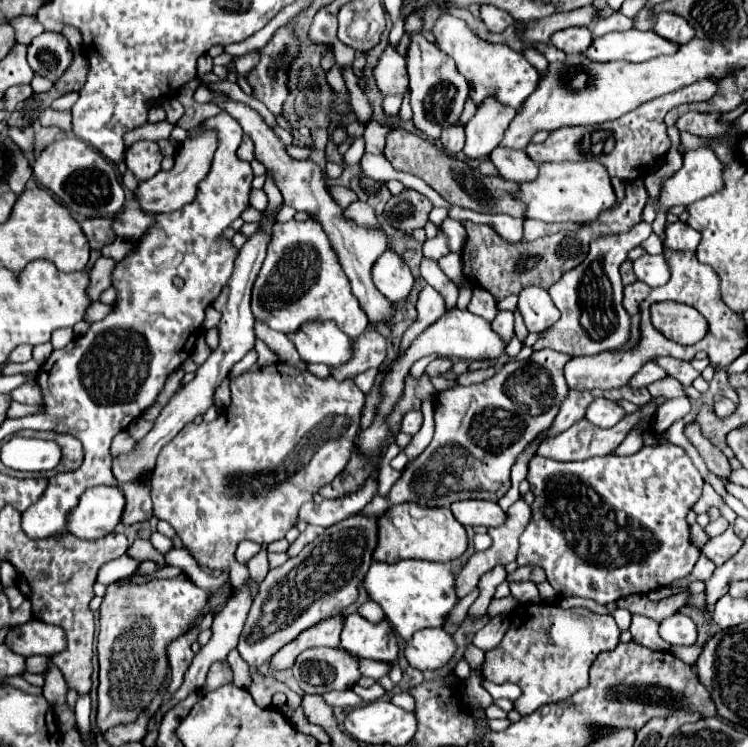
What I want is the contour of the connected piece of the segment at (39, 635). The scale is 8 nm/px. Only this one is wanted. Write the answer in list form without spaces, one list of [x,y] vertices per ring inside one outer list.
[[[30,619],[28,623],[14,627],[8,633],[6,645],[24,657],[30,655],[50,657],[64,649],[64,631],[40,619]]]

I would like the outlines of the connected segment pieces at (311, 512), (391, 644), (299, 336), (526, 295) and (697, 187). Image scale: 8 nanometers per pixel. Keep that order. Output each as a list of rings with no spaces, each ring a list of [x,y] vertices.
[[[372,475],[354,493],[348,493],[348,495],[336,497],[336,499],[324,499],[324,503],[320,503],[320,505],[316,505],[314,501],[304,503],[300,509],[300,519],[304,519],[306,523],[312,523],[312,525],[320,525],[320,527],[332,527],[332,525],[340,523],[342,519],[348,519],[348,517],[360,513],[376,497],[376,493],[378,493],[378,481]]]
[[[358,613],[346,617],[340,645],[352,655],[382,663],[394,663],[400,649],[394,629],[388,621],[370,623]]]
[[[308,321],[298,331],[288,333],[302,361],[336,367],[352,357],[352,341],[332,321]]]
[[[526,287],[518,295],[518,309],[530,333],[540,333],[560,319],[560,311],[552,303],[546,289]]]
[[[694,149],[694,151],[688,151],[684,155],[684,165],[678,173],[674,173],[662,187],[662,193],[660,193],[660,199],[658,199],[658,211],[656,211],[656,219],[652,223],[652,231],[664,241],[664,229],[666,229],[666,215],[670,211],[672,205],[678,205],[678,203],[694,203],[698,199],[704,199],[708,195],[714,195],[718,193],[720,189],[724,187],[724,163],[714,155],[712,149]]]

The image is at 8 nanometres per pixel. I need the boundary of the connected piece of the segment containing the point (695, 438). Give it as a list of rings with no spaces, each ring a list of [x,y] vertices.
[[[690,423],[690,425],[686,425],[684,433],[686,433],[688,441],[698,449],[698,453],[700,453],[700,457],[704,459],[706,467],[708,467],[716,477],[720,477],[724,483],[728,483],[728,477],[730,477],[730,473],[732,473],[732,467],[730,467],[728,459],[726,459],[716,447],[712,447],[712,443],[700,433],[700,427],[698,427],[696,423]]]

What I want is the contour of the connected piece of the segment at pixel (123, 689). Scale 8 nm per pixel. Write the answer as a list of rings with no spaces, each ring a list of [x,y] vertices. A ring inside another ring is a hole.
[[[186,575],[174,579],[154,579],[142,587],[108,585],[100,607],[100,685],[98,685],[98,715],[100,731],[116,723],[132,723],[144,709],[144,703],[156,695],[160,679],[168,675],[166,645],[186,633],[200,615],[208,595],[196,587]]]

